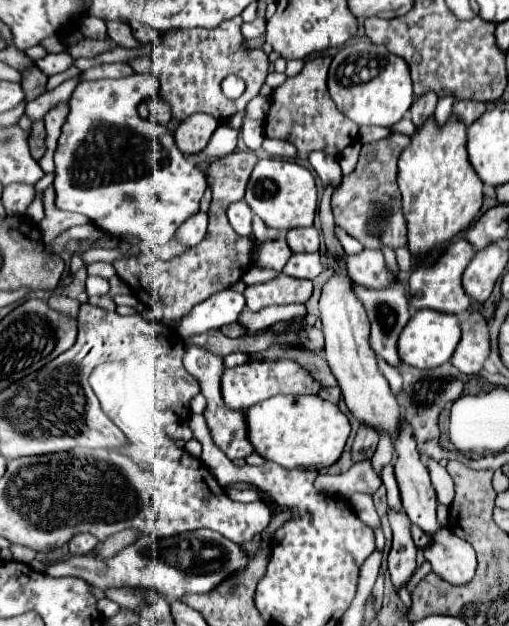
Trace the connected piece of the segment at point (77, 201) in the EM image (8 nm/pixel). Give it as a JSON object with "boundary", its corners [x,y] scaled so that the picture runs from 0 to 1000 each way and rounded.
{"boundary":[[[255,120],[240,126],[196,126],[196,129],[161,129],[141,155],[138,155],[138,181],[130,196],[122,200],[122,216],[114,222],[114,235],[106,244],[110,264],[110,331],[141,340],[169,343],[189,363],[220,379],[259,375],[275,382],[275,388],[295,398],[314,417],[338,417],[354,411],[365,398],[338,398],[346,366],[377,343],[393,337],[393,318],[405,305],[405,286],[393,273],[397,257],[428,254],[464,238],[468,206],[432,200],[409,235],[393,248],[365,248],[358,244],[346,228],[342,216],[330,203],[279,190],[271,184],[271,168],[303,152],[310,152],[310,123],[306,120]]]}

